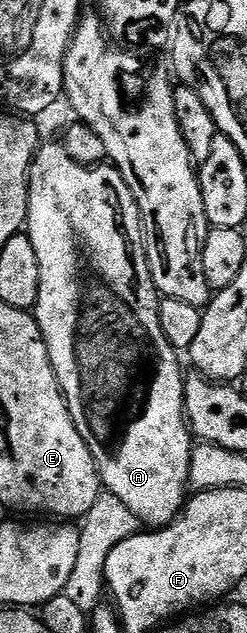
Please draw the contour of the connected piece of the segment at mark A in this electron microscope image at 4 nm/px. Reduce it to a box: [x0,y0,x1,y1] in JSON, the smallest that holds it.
[27,143,195,527]

